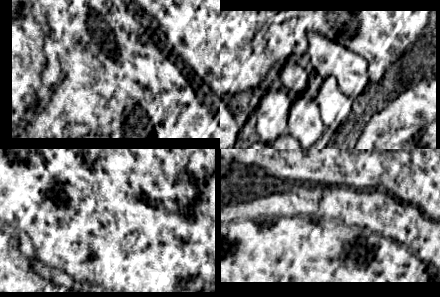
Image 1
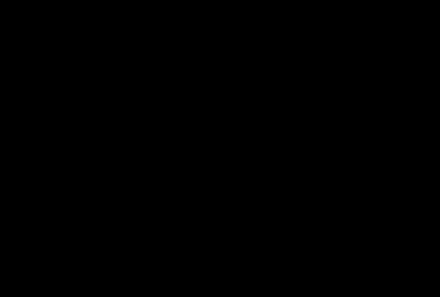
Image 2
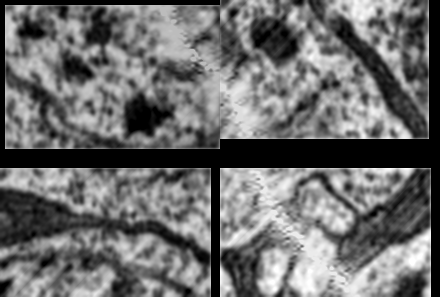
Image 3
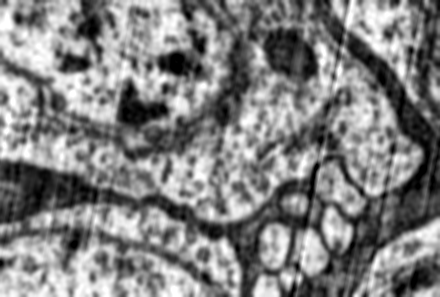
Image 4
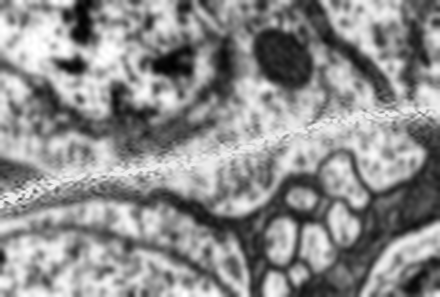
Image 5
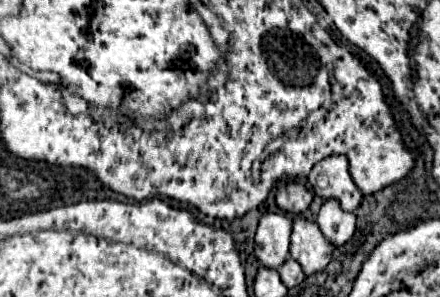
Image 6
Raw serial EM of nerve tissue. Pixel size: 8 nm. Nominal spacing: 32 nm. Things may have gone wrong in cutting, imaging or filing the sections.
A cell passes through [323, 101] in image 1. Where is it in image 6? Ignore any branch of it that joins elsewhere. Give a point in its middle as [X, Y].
[339, 227]

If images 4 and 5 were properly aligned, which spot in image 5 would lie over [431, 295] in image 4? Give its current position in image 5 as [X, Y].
[438, 293]

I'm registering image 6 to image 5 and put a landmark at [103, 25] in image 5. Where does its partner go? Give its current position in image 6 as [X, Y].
[110, 23]

